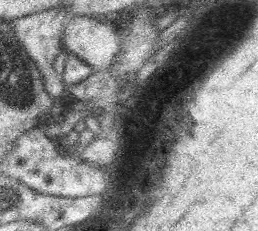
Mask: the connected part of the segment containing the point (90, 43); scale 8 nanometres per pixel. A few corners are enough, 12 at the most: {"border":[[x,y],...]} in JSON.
{"border":[[73,16],[64,52],[109,71],[120,35],[106,20]]}

